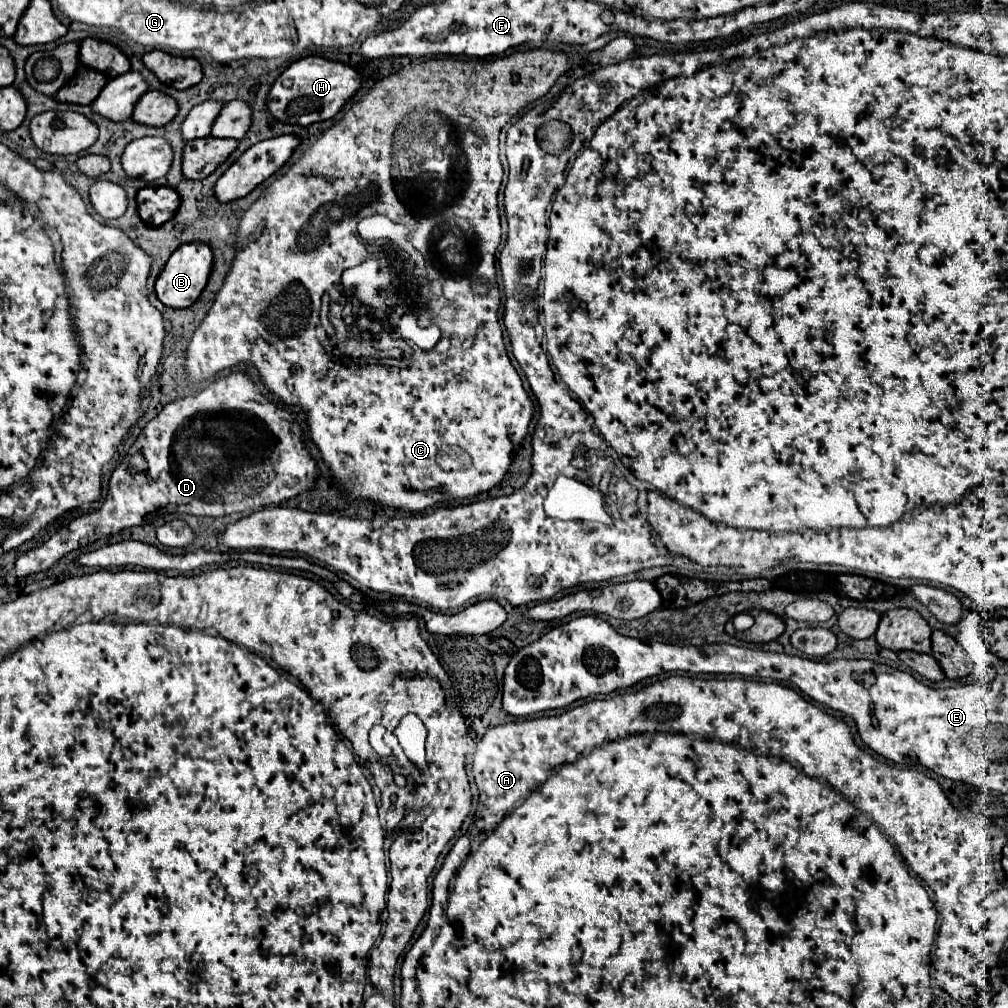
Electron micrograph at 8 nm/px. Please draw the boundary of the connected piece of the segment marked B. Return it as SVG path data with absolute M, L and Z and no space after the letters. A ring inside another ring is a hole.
M190 242L188 246L180 246L180 250L176 250L176 254L170 256L168 266L164 266L164 270L160 272L160 276L156 280L158 300L170 308L192 306L208 282L208 276L212 270L212 260L214 260L212 250L208 250L208 246L204 246L204 244Z

